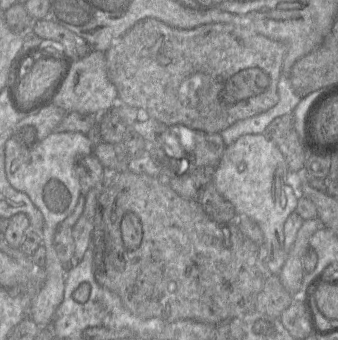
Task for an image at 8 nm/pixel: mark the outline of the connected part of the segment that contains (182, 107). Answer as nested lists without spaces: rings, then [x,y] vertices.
[[[144,18],[133,25],[121,38],[105,52],[107,73],[118,92],[118,103],[145,110],[148,115],[165,125],[182,124],[193,131],[220,133],[235,122],[263,113],[279,100],[278,82],[282,75],[282,65],[286,46],[254,30],[231,23],[210,23],[192,29],[173,28],[155,18]]]

